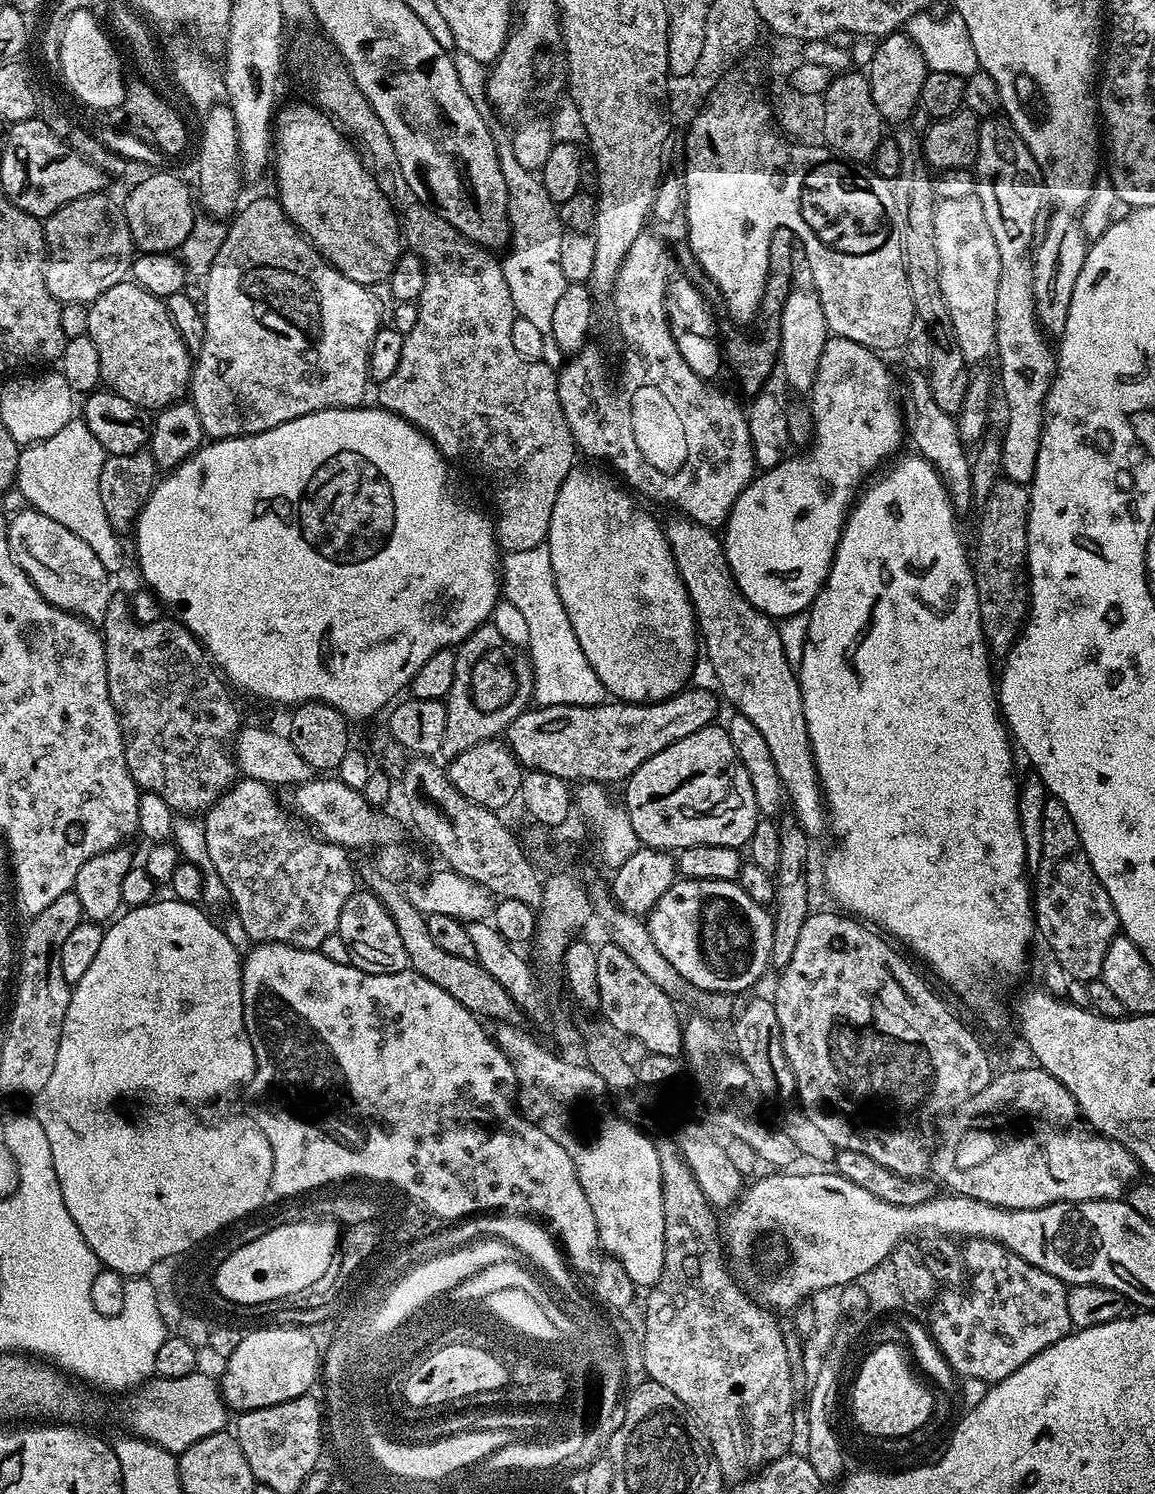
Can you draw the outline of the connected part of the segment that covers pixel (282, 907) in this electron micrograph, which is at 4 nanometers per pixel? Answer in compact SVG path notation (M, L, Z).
M237 779L216 805L203 813L206 850L210 850L210 862L214 862L214 870L218 870L218 878L222 878L226 886L231 907L236 907L233 908L234 915L242 922L249 941L256 944L289 944L295 948L316 950L328 935L336 934L342 906L346 906L346 898L357 891L352 860L348 857L351 855L349 849L317 838L311 831L301 827L286 808L284 813L275 795L277 793L262 782Z

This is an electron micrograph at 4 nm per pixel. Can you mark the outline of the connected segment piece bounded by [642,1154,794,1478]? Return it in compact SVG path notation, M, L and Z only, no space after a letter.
M673 1154L672 1157L661 1159L660 1177L662 1178L662 1206L664 1207L664 1265L662 1274L658 1282L653 1284L647 1293L648 1305L644 1312L644 1336L642 1332L642 1350L644 1346L644 1368L647 1379L658 1382L666 1386L688 1407L689 1413L698 1421L716 1461L720 1463L720 1471L725 1477L732 1478L739 1472L744 1472L747 1468L751 1470L761 1470L768 1464L774 1463L776 1459L782 1458L790 1452L792 1444L792 1371L794 1365L787 1358L786 1332L780 1329L780 1324L775 1320L773 1313L769 1309L763 1308L756 1303L755 1299L738 1283L737 1277L728 1273L728 1268L724 1265L724 1248L720 1245L722 1241L721 1233L718 1231L717 1213L709 1204L705 1194L695 1181L691 1168L687 1166L682 1156Z

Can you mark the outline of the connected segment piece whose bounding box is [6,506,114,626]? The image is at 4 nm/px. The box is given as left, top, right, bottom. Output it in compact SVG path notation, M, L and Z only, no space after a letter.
M31 506L24 509L6 524L8 530L8 545L14 562L30 578L30 582L40 591L42 598L55 608L64 612L72 612L83 616L89 624L96 626L101 623L106 614L106 606L114 595L114 588L108 585L110 574L98 562L94 550L78 538L62 522L54 522L54 518L46 518L46 514L37 512Z

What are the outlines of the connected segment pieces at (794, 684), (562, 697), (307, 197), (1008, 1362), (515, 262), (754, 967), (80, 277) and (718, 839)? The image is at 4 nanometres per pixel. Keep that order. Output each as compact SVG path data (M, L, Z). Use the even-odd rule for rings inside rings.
M672 514L662 524L664 537L676 563L678 574L686 586L688 596L692 599L692 609L696 611L696 623L702 637L702 648L708 651L708 660L712 663L712 672L720 683L718 692L725 701L733 704L735 711L741 716L750 718L754 726L766 738L766 746L770 746L770 754L774 757L774 766L778 770L778 778L784 784L787 803L792 803L791 815L800 829L816 838L826 828L826 808L822 803L820 777L816 775L816 763L812 758L812 747L808 742L806 720L802 710L802 694L800 681L794 671L794 665L788 661L782 650L782 638L779 627L773 617L758 611L740 592L736 580L728 568L728 559L724 553L721 537L711 528L703 528L700 524L689 520L686 516Z
M547 543L534 546L534 550L509 552L503 557L502 596L522 613L530 629L526 652L532 666L532 694L535 703L540 706L586 706L601 703L606 696L604 687L594 674L590 662L586 662L586 654L582 654L582 646L578 646L570 618L566 618L562 598L558 598Z
M296 104L293 108L288 108L279 113L274 120L274 170L276 166L276 192L280 206L292 223L307 239L313 248L328 261L332 267L337 268L346 278L365 286L373 286L379 282L387 281L388 275L392 273L392 267L396 265L397 260L402 255L402 228L398 223L398 216L392 213L389 197L385 196L376 186L376 181L372 179L370 173L364 168L360 160L360 153L356 151L351 140L340 131L335 120L327 112L308 104Z
M986 1238L965 1239L962 1244L964 1271L966 1273L965 1290L944 1290L931 1305L932 1313L926 1317L926 1327L930 1331L938 1350L946 1358L953 1372L960 1378L978 1378L990 1386L1002 1378L1014 1374L1018 1366L1030 1362L1034 1354L1056 1344L1063 1336L1073 1331L1070 1313L1066 1310L1066 1294L1069 1285L1046 1274L1038 1266L1026 1262L1006 1246Z
M509 139L497 143L499 170L507 188L507 218L509 227L508 254L501 259L503 277L510 289L511 300L517 315L529 319L542 335L542 361L551 369L559 371L566 362L565 353L558 349L551 329L551 316L559 301L567 280L562 273L561 246L564 227L557 207L548 199L539 177L519 165Z
M677 879L676 883L670 886L670 890L666 890L666 894L662 894L662 898L658 898L658 902L652 907L651 912L647 913L646 925L650 938L654 942L654 946L658 948L658 954L662 954L662 958L666 958L666 962L670 962L670 966L674 966L677 977L681 981L684 980L688 984L693 984L696 990L700 992L723 992L725 994L737 994L736 992L744 992L764 971L769 971L770 961L772 958L772 912L767 907L758 905L741 890L739 883L730 880L685 880Z
M108 194L83 196L62 206L43 221L44 277L50 294L61 305L91 305L110 286L129 279L134 245L123 207Z
M716 727L694 730L694 734L678 738L674 746L658 750L658 754L654 754L654 758L646 758L646 762L642 762L642 766L638 766L623 785L622 810L628 815L630 826L634 826L634 834L643 847L679 850L686 846L709 844L743 849L754 834L758 813L750 776L730 742L727 727Z

